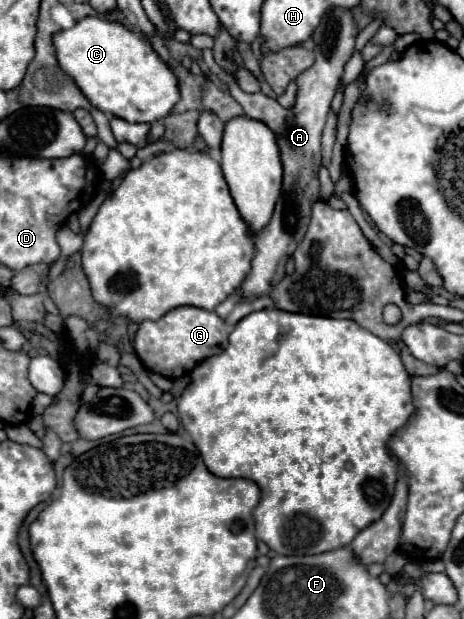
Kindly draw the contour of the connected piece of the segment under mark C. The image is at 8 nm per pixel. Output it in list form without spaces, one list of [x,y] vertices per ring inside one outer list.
[[[86,16],[72,28],[52,36],[58,66],[74,80],[88,102],[128,122],[156,122],[166,118],[180,100],[174,72],[158,58],[148,42],[118,22]]]

